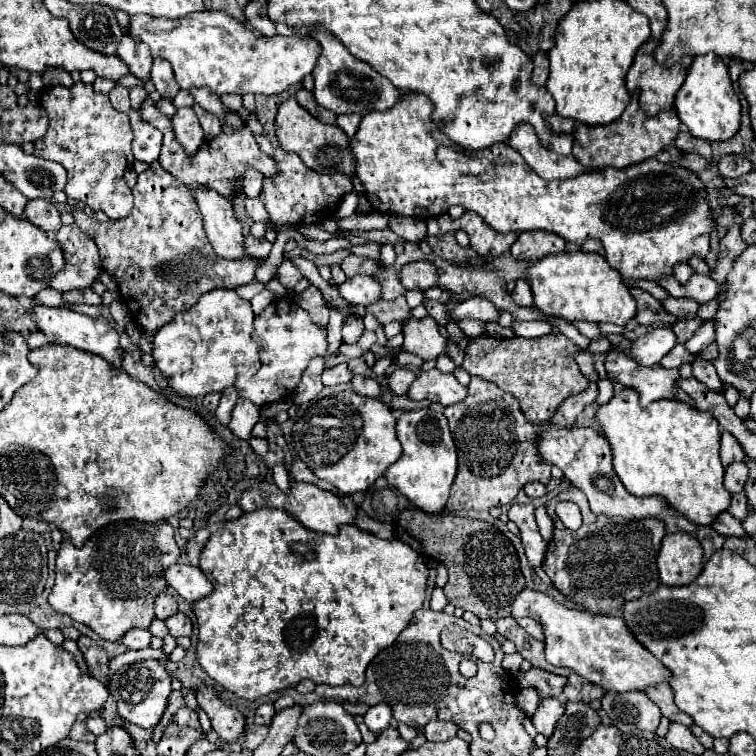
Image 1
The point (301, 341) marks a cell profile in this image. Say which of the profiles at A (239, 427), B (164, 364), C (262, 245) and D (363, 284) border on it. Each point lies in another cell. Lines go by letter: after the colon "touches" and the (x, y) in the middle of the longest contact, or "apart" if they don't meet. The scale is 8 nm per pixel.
A: touches (250, 401)
B: touches (257, 352)
C: apart
D: apart

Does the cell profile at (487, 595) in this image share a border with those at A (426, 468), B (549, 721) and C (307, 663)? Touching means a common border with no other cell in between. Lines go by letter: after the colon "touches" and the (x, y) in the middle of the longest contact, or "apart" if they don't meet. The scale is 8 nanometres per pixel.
A: touches (426, 511)
B: apart
C: touches (411, 547)

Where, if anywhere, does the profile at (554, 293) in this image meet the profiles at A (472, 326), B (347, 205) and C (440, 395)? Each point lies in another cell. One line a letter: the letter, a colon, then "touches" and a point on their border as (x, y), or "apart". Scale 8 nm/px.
A: apart
B: apart
C: apart

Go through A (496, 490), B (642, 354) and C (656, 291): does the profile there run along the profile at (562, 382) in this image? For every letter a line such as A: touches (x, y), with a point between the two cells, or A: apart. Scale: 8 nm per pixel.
A: touches (508, 393)
B: apart
C: apart

